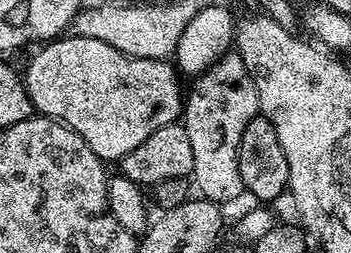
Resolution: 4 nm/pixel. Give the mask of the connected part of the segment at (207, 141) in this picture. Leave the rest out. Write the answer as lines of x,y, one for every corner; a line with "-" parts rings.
227,52
209,70
196,78
193,97
184,100
181,122
192,143
192,178
198,194
220,205
244,194
240,175
241,134
255,115
260,114
259,94
238,52

